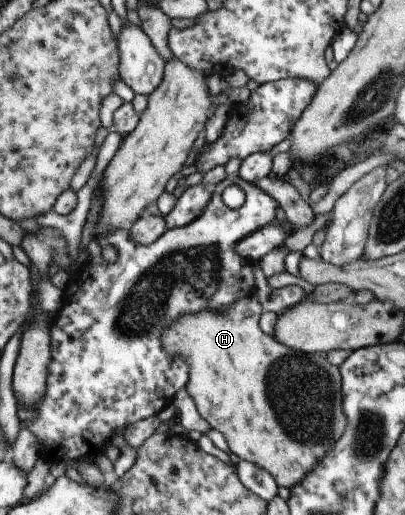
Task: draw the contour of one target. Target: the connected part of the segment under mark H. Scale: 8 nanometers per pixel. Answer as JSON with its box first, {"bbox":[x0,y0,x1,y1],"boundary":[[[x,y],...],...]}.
{"bbox":[160,294,346,489],"boundary":[[[255,294],[245,295],[238,298],[230,304],[224,311],[216,311],[215,309],[203,309],[196,313],[183,313],[162,330],[160,336],[161,348],[173,359],[181,359],[188,366],[187,382],[183,388],[187,394],[193,399],[199,416],[207,422],[207,424],[220,432],[225,439],[229,452],[238,456],[241,461],[249,461],[250,463],[260,466],[263,470],[269,471],[272,474],[276,486],[284,486],[290,489],[296,482],[301,480],[301,477],[315,469],[315,463],[326,450],[329,450],[335,440],[343,432],[343,427],[346,425],[345,415],[342,413],[340,402],[342,399],[339,394],[339,370],[337,366],[329,364],[325,357],[319,353],[305,354],[298,350],[290,349],[277,342],[271,335],[266,335],[258,325],[258,318],[261,316],[261,305],[257,301]]]}

